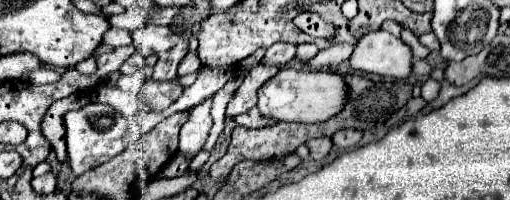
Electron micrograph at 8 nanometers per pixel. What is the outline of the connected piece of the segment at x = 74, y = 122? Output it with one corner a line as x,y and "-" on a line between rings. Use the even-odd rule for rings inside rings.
90,102
82,106
80,110
72,110
64,114
64,128
66,128
66,148
68,148
68,162
74,172
74,176
82,176
84,172
108,162
116,154
120,154
128,142
126,142
126,118
122,118
110,104
98,104
-
102,118
110,118
110,124
106,128
100,126

